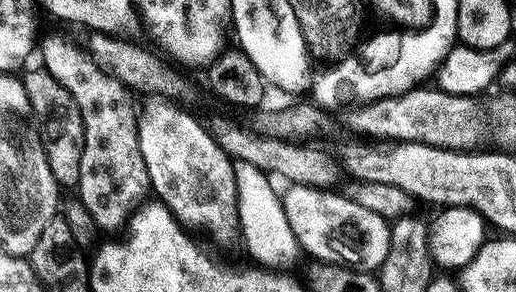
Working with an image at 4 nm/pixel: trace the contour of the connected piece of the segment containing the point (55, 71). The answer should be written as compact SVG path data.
M49 36L40 41L40 63L46 72L63 85L75 98L85 123L85 142L83 145L85 157L81 160L81 177L77 180L77 188L81 191L80 203L89 212L96 227L124 229L130 223L131 217L146 203L145 195L150 195L151 187L147 166L141 157L140 140L137 128L139 125L139 108L133 105L134 93L112 75L105 71L98 61L87 55L86 49L72 44L65 36Z

